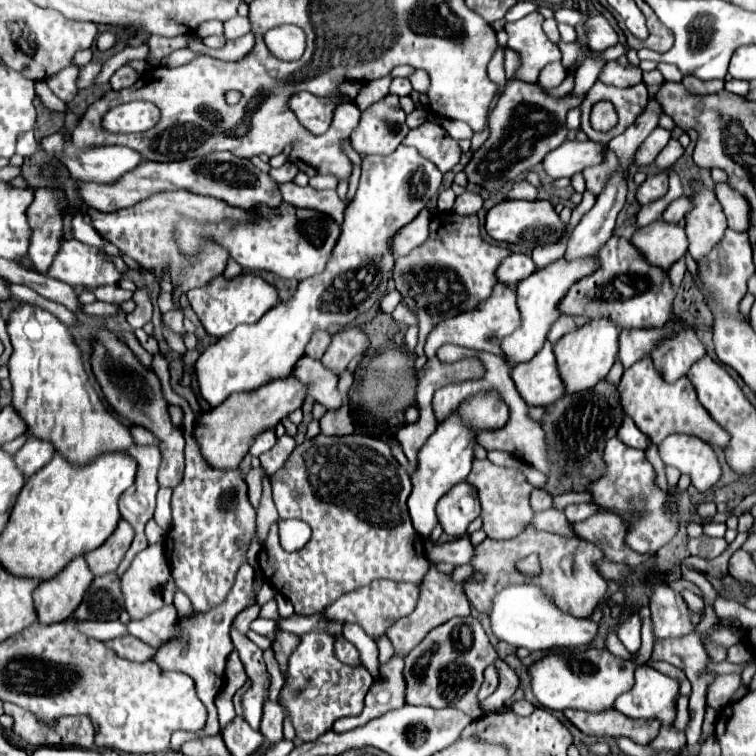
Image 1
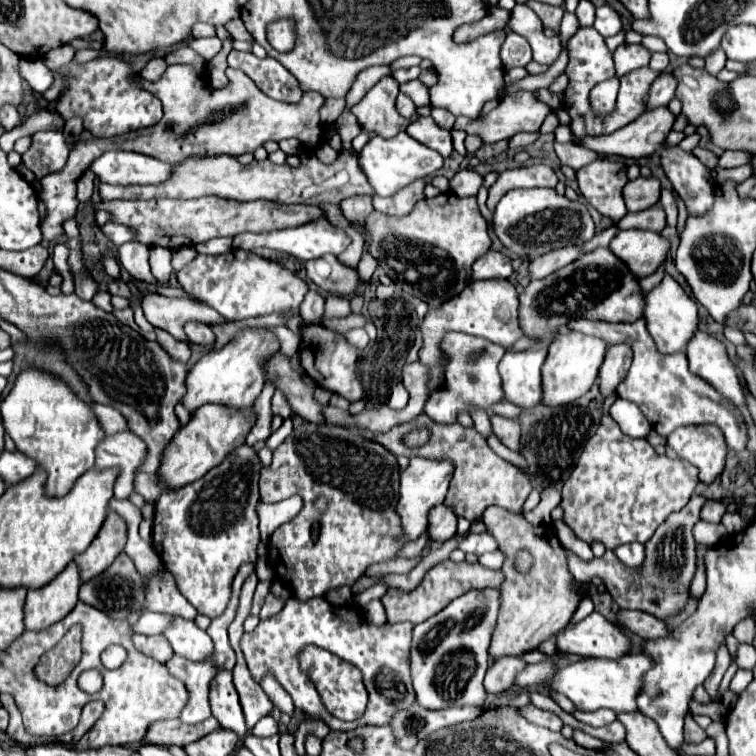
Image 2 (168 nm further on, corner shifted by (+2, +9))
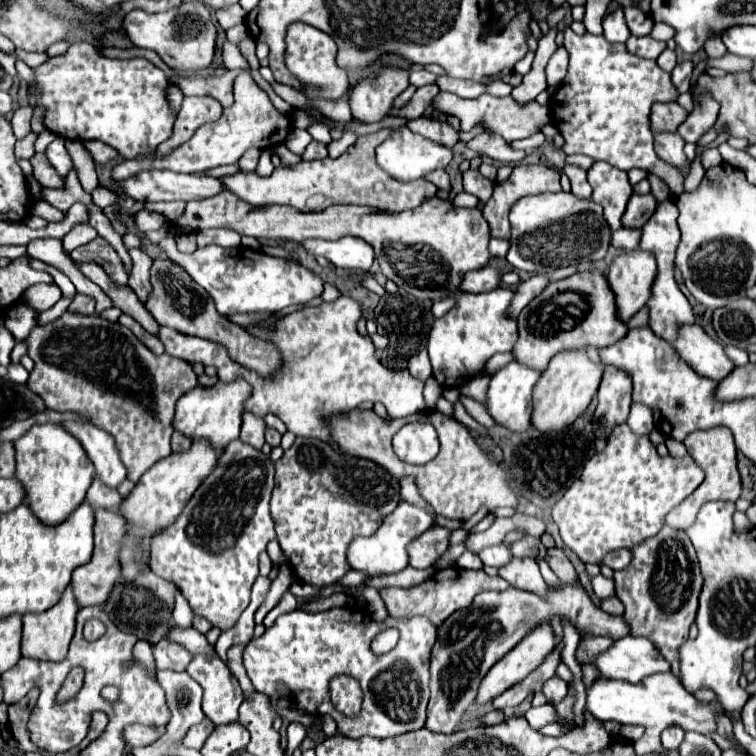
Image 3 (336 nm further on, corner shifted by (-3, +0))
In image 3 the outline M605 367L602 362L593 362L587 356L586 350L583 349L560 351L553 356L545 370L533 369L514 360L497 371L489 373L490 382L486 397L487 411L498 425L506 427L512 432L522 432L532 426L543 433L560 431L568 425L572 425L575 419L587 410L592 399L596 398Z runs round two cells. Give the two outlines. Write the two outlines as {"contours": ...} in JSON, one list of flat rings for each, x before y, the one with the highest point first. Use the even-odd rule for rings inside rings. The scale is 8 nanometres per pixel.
{"contours":[[[583,349,560,351,553,356,547,369,542,370,538,384,535,384,532,426,543,433,550,433,572,425,596,398,605,367,602,362,593,362]],[[513,362,504,365,497,371,489,373,490,382,487,390,486,406,488,413,498,425,512,432,522,432,532,427,531,415,534,412,534,388,542,377,542,370,528,365]]]}

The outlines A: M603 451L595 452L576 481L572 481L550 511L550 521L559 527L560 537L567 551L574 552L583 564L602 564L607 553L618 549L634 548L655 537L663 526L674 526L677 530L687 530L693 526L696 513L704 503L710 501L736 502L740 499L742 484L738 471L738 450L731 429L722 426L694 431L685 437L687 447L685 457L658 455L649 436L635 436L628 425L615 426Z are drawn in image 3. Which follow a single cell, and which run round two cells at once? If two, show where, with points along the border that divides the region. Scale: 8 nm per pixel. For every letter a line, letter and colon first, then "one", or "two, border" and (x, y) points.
A: two, border (688, 454), (702, 470), (704, 477), (694, 490), (665, 518), (664, 521), (666, 523)

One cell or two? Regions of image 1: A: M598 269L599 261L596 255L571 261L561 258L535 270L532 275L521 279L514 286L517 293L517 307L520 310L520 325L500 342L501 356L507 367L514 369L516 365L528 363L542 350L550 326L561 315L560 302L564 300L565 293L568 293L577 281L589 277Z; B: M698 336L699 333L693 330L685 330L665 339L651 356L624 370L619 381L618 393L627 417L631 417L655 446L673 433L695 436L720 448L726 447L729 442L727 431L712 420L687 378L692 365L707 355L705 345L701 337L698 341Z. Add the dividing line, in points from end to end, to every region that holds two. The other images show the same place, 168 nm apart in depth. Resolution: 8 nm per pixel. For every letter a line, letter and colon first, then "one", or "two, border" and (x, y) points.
A: one
B: two, border (651, 356), (653, 366), (666, 381), (672, 383), (682, 376), (686, 377)

